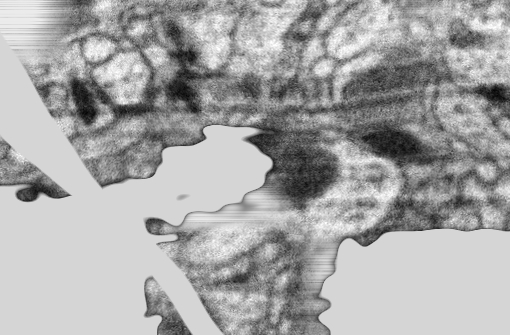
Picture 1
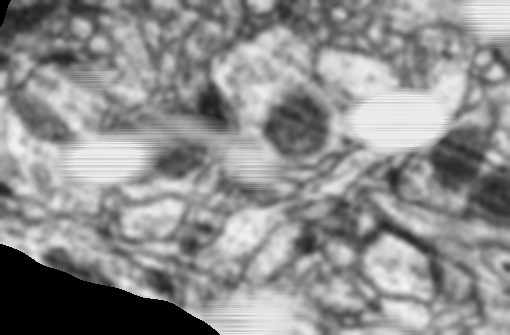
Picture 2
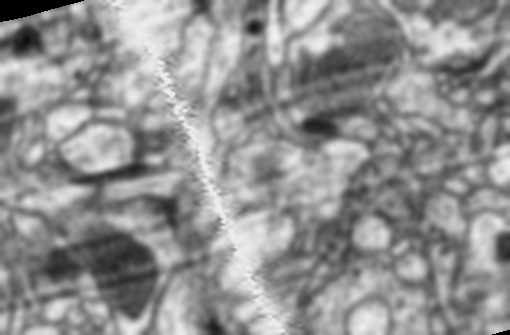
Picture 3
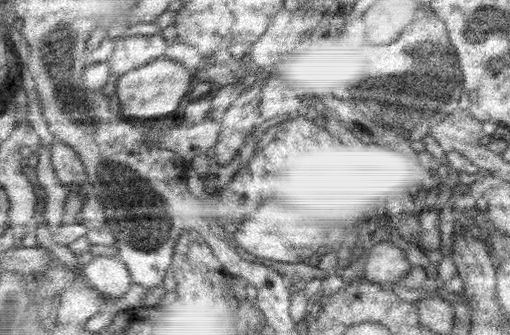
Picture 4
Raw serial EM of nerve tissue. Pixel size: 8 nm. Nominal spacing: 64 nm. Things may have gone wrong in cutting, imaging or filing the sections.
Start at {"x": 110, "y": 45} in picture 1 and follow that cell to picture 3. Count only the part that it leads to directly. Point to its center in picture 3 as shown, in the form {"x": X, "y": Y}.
{"x": 61, "y": 123}

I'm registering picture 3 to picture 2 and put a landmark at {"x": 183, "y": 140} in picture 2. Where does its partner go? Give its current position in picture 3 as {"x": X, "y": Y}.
{"x": 328, "y": 89}

